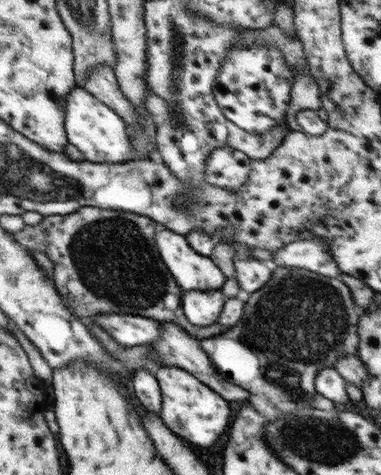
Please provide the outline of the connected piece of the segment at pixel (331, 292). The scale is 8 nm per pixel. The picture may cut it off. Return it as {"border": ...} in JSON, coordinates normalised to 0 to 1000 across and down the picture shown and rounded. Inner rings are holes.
{"border":[[[714,558],[714,566],[711,589],[688,608],[654,621],[635,674],[593,695],[580,714],[522,714],[588,792],[609,806],[640,813],[640,821],[656,821],[656,846],[693,834],[688,846],[661,851],[685,872],[701,876],[703,886],[740,880],[745,872],[782,861],[819,857],[816,846],[832,825],[827,796],[840,779],[879,775],[898,752],[940,749],[945,737],[945,655],[916,602],[892,587],[829,579],[795,564]]]}

